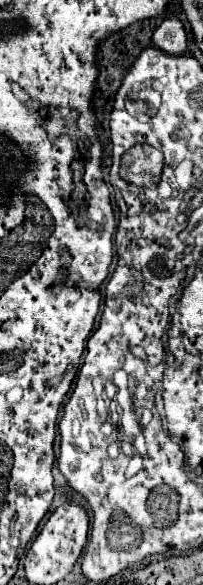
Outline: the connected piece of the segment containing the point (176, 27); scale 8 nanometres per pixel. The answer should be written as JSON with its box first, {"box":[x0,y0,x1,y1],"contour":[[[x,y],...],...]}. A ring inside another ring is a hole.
{"box":[152,17,186,55],"contour":[[[176,17],[163,21],[154,31],[152,42],[160,51],[168,55],[184,55],[186,53],[186,31]]]}

